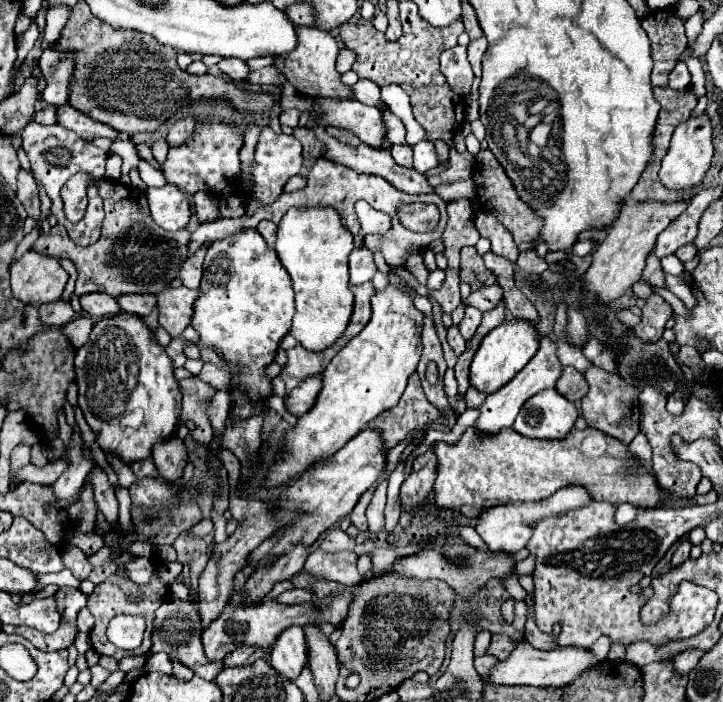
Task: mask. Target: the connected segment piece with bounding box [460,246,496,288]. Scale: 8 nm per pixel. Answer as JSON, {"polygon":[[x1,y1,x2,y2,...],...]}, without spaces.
{"polygon":[[464,246,462,248,462,260,460,260,460,280,474,284,472,288,494,284,496,282,496,276,492,272,488,272,488,278,482,280,482,276,476,274,478,272,478,266,484,266,484,260,478,256,476,248,474,246]]}

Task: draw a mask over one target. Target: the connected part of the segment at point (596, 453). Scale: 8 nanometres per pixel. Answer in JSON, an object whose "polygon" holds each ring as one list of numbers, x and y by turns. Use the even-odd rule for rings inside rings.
{"polygon":[[470,428,456,446,444,442,434,444,438,456,436,502,440,508,458,510,466,518,478,518,484,510,510,502,540,502,550,498,564,486,584,486,592,500,610,504,632,504,636,508,664,506,664,490,660,490,654,470,644,466,622,442,600,430,572,428,568,438,560,442,540,442,520,438,512,428,498,436,476,438]]}

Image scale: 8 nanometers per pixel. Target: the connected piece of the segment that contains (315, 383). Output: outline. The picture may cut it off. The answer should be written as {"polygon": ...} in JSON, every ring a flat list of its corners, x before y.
{"polygon":[[320,376,306,378,298,388,294,388,290,392,290,396,286,398,286,406,288,406,290,414,302,416,304,412,308,412,314,406,314,402,320,394,320,388,322,388,322,378]]}

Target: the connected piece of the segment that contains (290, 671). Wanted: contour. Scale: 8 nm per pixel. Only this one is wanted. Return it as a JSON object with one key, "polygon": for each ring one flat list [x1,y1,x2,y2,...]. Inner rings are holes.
{"polygon":[[292,626,284,630,272,648,272,654,268,656,268,664,286,680,296,680,302,672,302,668,308,664,308,644,304,630,298,626]]}

